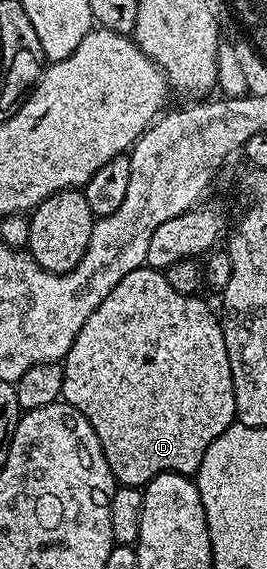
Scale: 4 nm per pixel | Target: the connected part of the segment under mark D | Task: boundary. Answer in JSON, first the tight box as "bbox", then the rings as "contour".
{"bbox":[61,266,237,488],"contour":[[[148,266],[131,270],[127,278],[119,281],[119,286],[95,306],[91,318],[83,322],[83,330],[75,338],[71,350],[63,361],[63,382],[61,383],[61,396],[64,403],[75,406],[91,422],[95,434],[101,443],[103,454],[107,458],[107,466],[111,466],[111,474],[118,485],[126,488],[141,488],[150,484],[161,472],[177,472],[181,476],[192,477],[199,470],[203,462],[203,454],[207,454],[207,446],[223,434],[237,420],[237,407],[235,406],[235,390],[231,378],[231,362],[227,358],[227,342],[221,329],[218,313],[209,309],[209,304],[201,296],[188,296],[179,294],[174,290],[171,282],[167,282],[164,271]]]}

